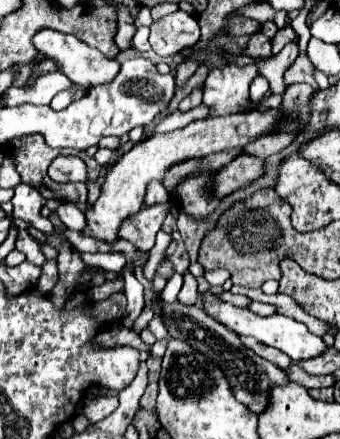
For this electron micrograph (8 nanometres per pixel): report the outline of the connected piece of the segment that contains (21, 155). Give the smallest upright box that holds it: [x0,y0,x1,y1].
[16,138,88,202]

